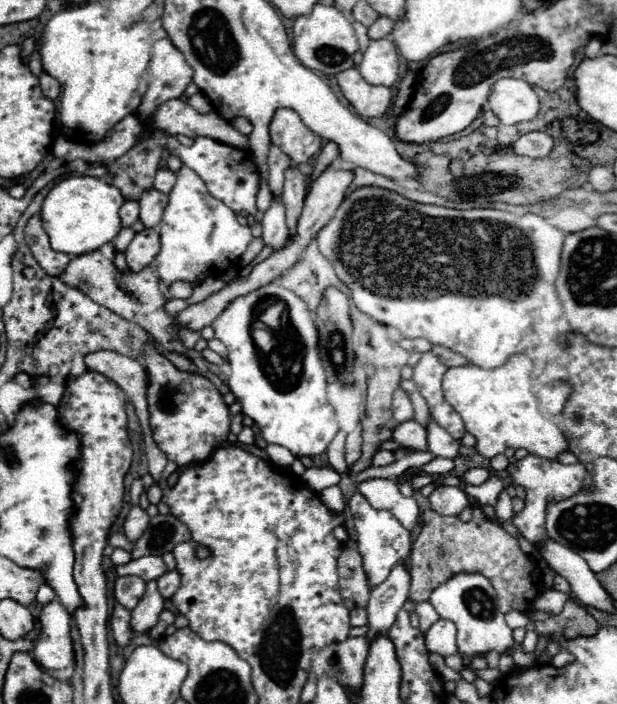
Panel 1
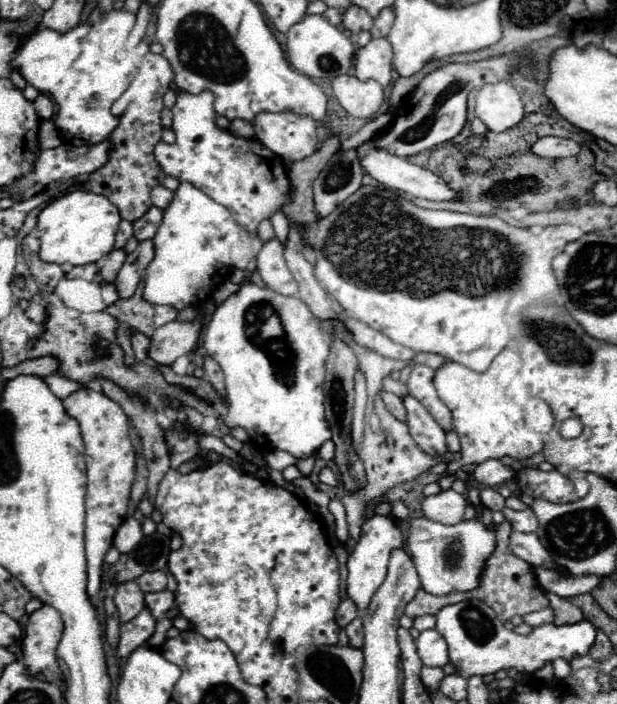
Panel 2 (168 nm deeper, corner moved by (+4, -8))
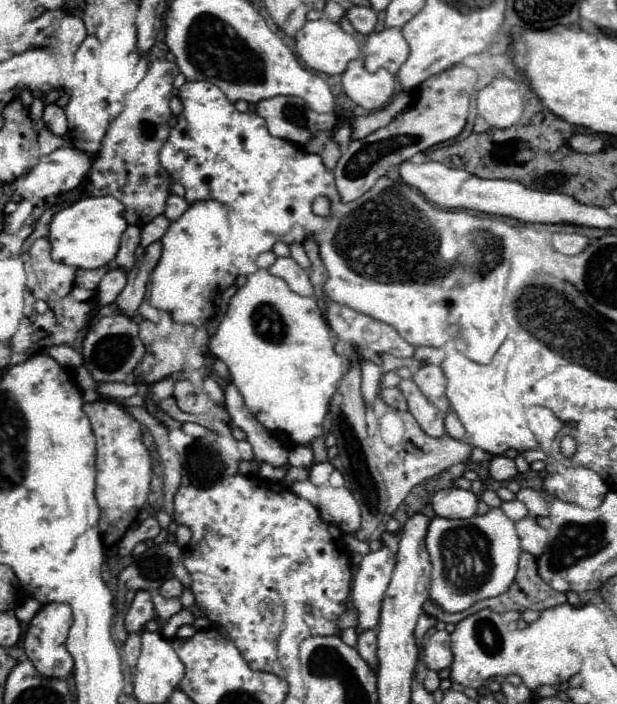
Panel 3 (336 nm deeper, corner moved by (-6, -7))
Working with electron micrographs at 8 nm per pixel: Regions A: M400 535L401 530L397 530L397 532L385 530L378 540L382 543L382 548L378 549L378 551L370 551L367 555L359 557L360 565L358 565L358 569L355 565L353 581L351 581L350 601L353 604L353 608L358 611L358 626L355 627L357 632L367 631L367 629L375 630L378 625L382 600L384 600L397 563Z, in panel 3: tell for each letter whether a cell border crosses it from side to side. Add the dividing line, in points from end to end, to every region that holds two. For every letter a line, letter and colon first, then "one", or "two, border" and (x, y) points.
A: one

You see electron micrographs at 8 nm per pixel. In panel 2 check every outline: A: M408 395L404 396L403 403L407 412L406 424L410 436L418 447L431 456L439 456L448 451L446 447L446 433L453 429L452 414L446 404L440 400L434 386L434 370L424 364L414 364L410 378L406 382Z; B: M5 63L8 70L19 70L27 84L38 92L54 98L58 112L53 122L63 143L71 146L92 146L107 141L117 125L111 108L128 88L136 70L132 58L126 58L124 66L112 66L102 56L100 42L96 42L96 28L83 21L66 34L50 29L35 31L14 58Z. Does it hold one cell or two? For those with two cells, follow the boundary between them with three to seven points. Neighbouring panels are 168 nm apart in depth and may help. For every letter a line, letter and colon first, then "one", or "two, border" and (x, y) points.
A: two, border (408, 393), (413, 395), (431, 417), (445, 430)
B: one

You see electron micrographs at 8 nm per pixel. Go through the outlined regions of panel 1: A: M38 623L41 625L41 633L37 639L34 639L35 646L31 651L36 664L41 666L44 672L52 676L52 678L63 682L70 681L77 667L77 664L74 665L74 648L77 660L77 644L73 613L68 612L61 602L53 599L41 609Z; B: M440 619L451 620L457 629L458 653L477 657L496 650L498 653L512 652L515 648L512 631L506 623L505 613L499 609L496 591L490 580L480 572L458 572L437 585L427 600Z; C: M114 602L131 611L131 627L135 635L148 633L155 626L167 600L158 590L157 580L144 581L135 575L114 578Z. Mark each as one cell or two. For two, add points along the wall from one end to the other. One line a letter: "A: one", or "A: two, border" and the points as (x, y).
A: one
B: one
C: two, border (146, 581), (143, 593), (131, 611)

